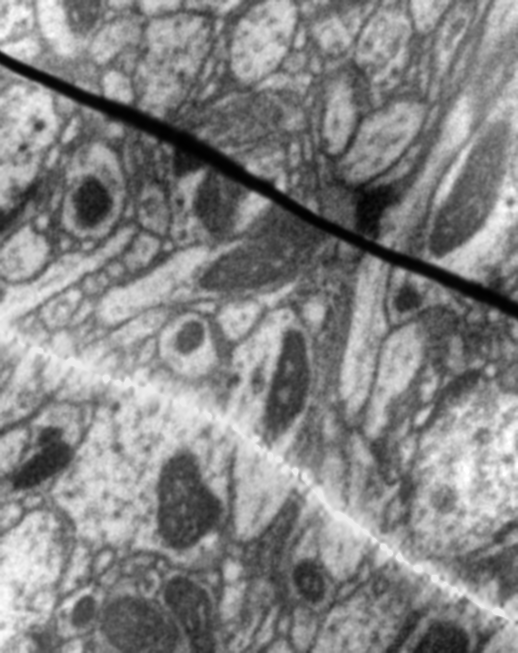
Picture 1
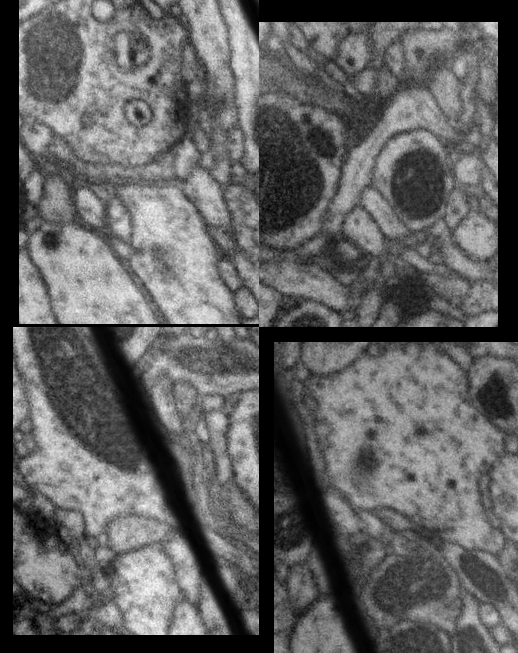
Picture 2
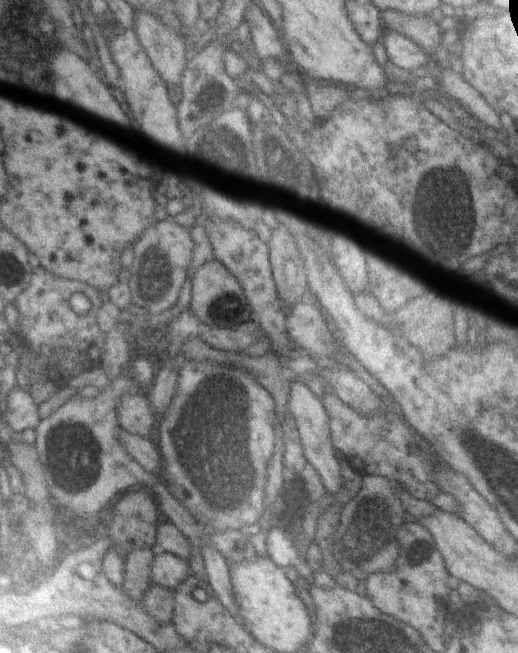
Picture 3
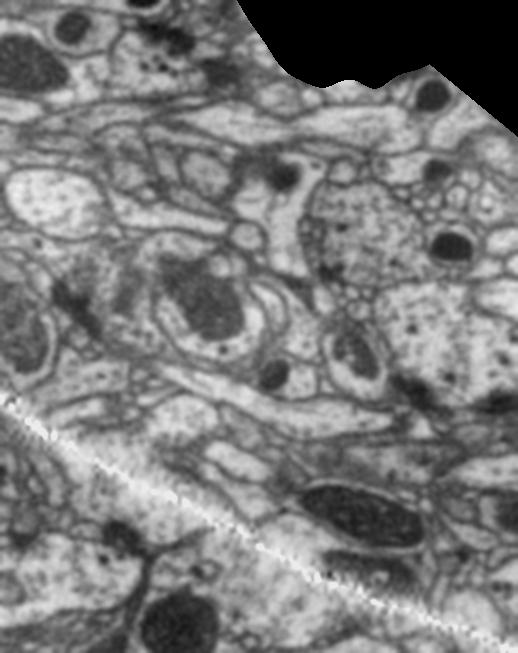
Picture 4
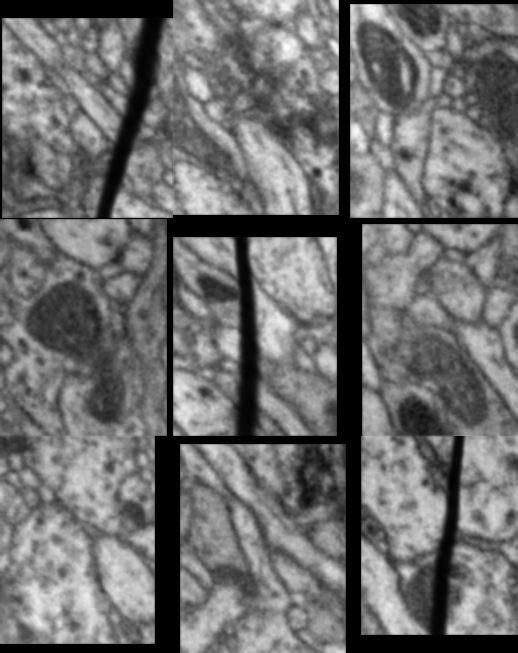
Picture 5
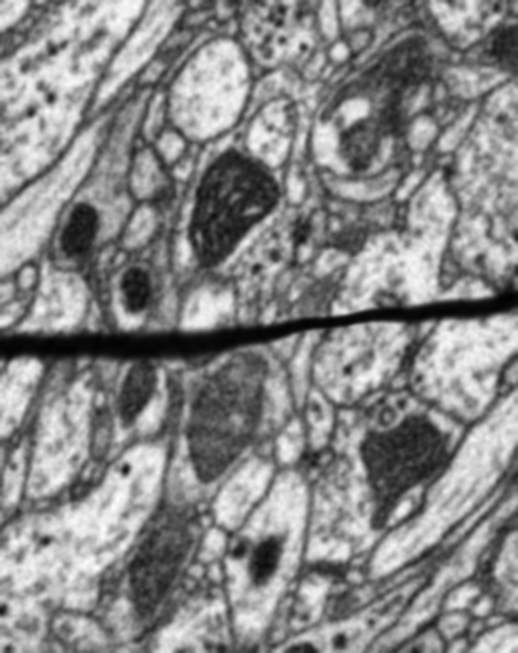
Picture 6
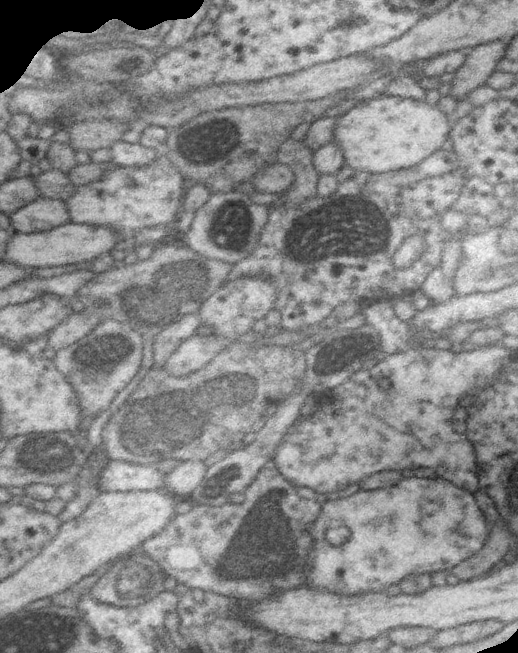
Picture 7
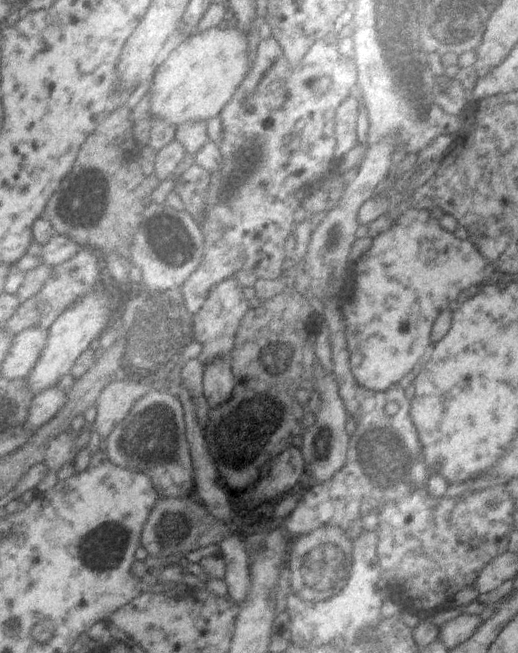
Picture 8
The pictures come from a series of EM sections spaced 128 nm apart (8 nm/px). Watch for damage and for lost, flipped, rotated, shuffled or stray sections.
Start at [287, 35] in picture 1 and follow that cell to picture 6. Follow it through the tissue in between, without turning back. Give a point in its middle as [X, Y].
[208, 97]

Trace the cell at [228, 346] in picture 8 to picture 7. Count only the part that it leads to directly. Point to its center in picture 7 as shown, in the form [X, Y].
[236, 306]

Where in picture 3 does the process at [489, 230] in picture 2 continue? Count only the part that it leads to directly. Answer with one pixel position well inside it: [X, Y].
[22, 412]

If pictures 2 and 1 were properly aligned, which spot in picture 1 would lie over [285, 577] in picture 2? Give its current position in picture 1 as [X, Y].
[316, 641]

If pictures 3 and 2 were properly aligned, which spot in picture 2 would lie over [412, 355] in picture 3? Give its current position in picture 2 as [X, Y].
[150, 500]

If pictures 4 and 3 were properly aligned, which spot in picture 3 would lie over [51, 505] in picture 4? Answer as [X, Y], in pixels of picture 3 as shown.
[469, 336]

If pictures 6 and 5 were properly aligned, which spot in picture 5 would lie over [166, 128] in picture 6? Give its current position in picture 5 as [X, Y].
[142, 260]

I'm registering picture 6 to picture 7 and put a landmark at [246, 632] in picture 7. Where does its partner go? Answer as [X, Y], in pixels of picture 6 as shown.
[432, 538]

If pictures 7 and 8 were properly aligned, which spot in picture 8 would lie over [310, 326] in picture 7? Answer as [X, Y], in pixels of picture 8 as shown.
[284, 263]

